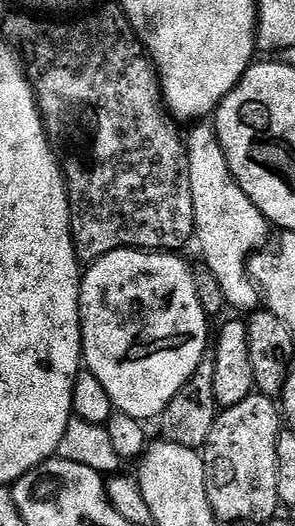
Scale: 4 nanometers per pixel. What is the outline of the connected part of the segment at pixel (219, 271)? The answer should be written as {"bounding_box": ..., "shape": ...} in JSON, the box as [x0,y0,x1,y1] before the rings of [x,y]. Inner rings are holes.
{"bounding_box":[186,121,268,309],"shape":[[[203,121],[186,136],[189,157],[189,185],[193,189],[193,213],[195,214],[194,238],[199,239],[203,250],[202,262],[217,276],[217,282],[225,293],[228,304],[251,309],[260,302],[261,295],[249,274],[249,254],[268,236],[267,218],[259,212],[257,205],[239,187],[231,176],[221,141],[214,126]]]}

